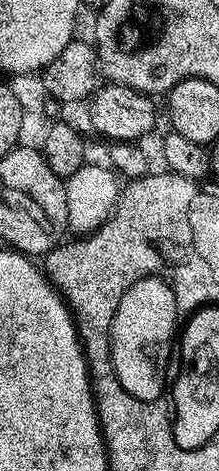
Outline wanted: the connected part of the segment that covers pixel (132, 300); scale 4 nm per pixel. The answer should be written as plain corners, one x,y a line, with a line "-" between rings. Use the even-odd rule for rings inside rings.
141,279
121,296
110,326
111,363
123,390
134,399
155,402
163,396
165,370
175,342
169,337
169,334
175,334
171,330
175,312
171,292
159,282

